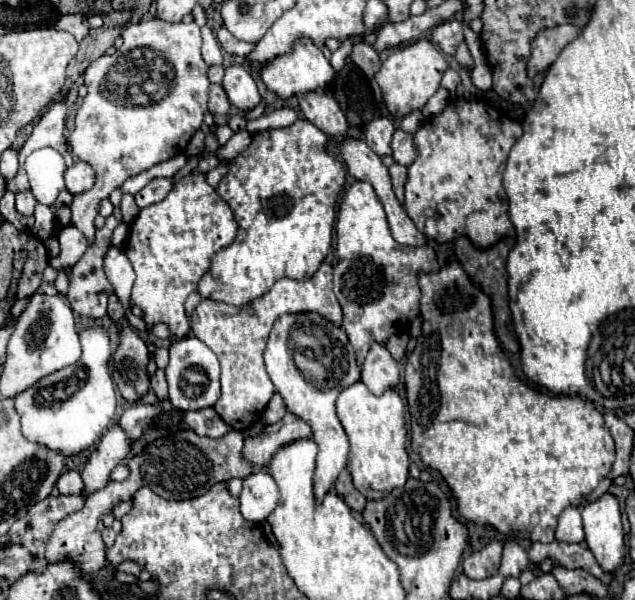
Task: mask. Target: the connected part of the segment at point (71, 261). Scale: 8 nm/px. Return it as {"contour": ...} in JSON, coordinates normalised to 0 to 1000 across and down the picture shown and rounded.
{"contour":[[[107,375],[98,378],[98,385],[91,388],[91,402],[94,402],[94,422],[88,428],[79,428],[76,442],[85,445],[88,452],[107,452],[123,438],[123,432],[139,415],[135,398],[129,398],[129,388],[117,375]]]}

